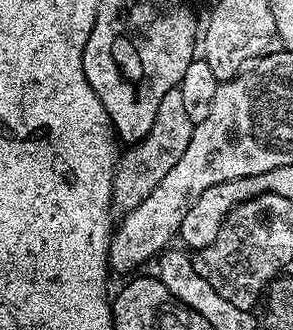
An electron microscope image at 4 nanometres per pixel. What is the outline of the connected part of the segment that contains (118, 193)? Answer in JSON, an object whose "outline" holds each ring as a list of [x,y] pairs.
{"outline":[[[178,89],[168,92],[164,100],[160,100],[160,109],[156,112],[156,124],[152,124],[152,132],[144,136],[144,140],[133,143],[126,155],[117,159],[114,168],[114,179],[112,180],[112,196],[110,205],[119,215],[125,215],[136,209],[148,195],[152,188],[168,176],[168,172],[180,161],[180,156],[188,148],[192,140],[195,122],[188,120],[188,111],[184,109],[184,103]]]}

